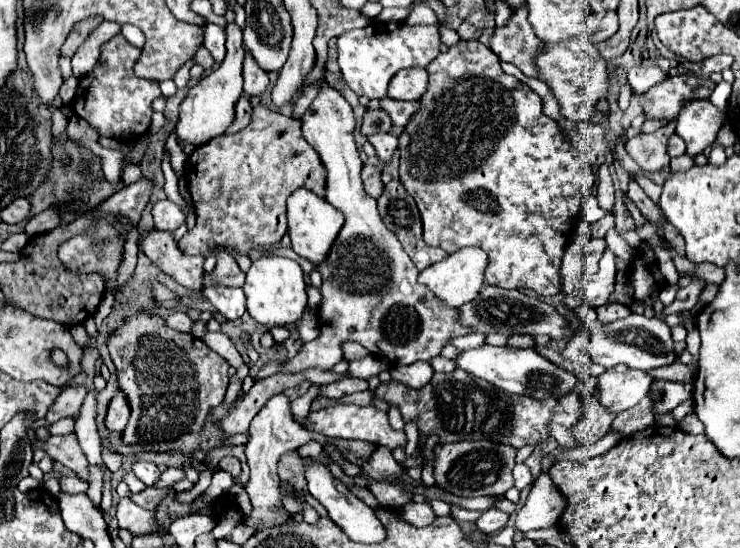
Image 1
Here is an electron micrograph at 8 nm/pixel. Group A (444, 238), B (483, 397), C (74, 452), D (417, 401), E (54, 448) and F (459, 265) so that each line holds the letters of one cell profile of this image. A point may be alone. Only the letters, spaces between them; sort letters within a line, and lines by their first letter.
A
B D
C E
F

